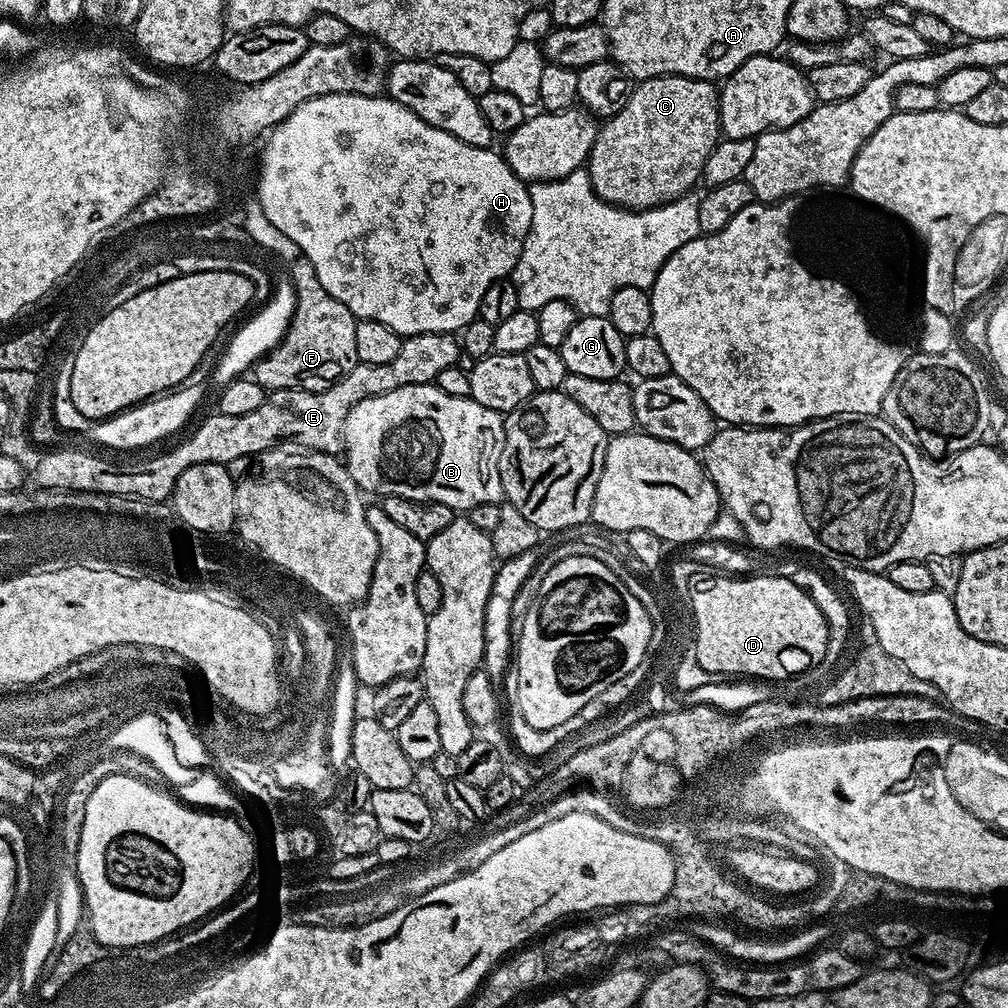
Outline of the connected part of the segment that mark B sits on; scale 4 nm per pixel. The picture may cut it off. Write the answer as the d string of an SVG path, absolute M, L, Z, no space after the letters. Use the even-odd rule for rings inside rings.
M411 384L402 386L398 390L390 390L386 394L378 394L358 402L348 411L344 420L344 434L342 437L342 460L346 465L350 478L360 487L361 492L371 494L377 492L380 498L397 496L411 500L425 500L426 502L442 502L442 506L450 506L454 510L467 510L478 506L482 502L500 504L504 500L504 487L500 473L500 459L504 453L504 416L499 412L490 410L471 398L454 398L454 394L446 394L435 384Z

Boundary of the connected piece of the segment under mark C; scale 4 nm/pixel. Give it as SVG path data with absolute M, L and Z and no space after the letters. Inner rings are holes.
M655 76L649 80L641 80L635 85L637 88L628 96L628 101L621 103L617 107L614 114L607 117L608 120L603 121L602 127L597 131L596 141L588 155L586 171L592 189L598 194L598 198L602 198L608 204L614 204L617 208L626 208L629 210L639 210L642 208L657 208L663 204L668 204L671 200L677 200L679 196L689 195L693 191L692 188L697 183L701 183L704 167L706 166L706 158L710 158L710 150L714 150L714 146L722 139L720 130L720 93L717 85L710 80L699 80L698 78L690 78L689 76Z

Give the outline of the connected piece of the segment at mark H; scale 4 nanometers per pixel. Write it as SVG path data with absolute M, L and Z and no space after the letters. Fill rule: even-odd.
M326 94L318 98L310 98L306 102L302 102L302 106L298 106L292 111L281 124L271 129L271 131L267 133L263 143L264 142L264 153L258 156L258 162L264 169L264 172L258 178L257 184L260 185L257 186L257 193L255 192L255 195L260 201L262 210L266 210L266 218L270 218L270 222L274 222L274 226L278 226L278 230L282 230L282 234L286 234L286 238L290 238L290 242L294 242L297 253L299 253L303 259L308 260L310 266L314 266L314 274L318 274L318 282L322 282L322 286L326 286L326 294L338 298L338 302L342 302L342 306L346 306L346 310L350 310L357 320L382 322L382 326L390 326L390 330L394 330L402 338L405 336L417 336L423 332L459 333L470 321L477 319L480 311L480 303L486 294L486 290L490 290L490 286L494 281L505 279L505 277L511 273L513 266L515 266L518 262L518 258L522 254L522 246L526 242L526 234L530 230L530 218L532 217L528 184L520 180L518 174L514 174L514 170L510 170L510 166L504 161L503 155L501 155L499 151L493 150L492 148L475 148L474 146L470 146L466 142L454 138L449 132L443 132L434 126L430 126L426 122L422 122L422 118L418 118L418 114L414 114L410 110L406 110L406 106L402 106L398 102L388 99L387 95L363 96L362 94Z

